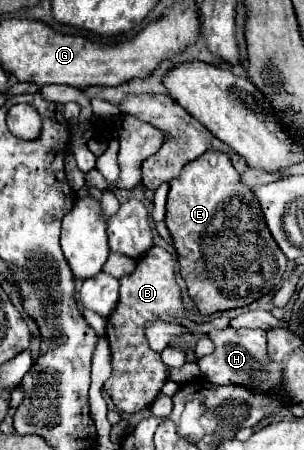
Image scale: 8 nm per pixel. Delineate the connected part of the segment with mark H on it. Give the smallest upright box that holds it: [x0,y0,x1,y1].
[198,330,282,392]

